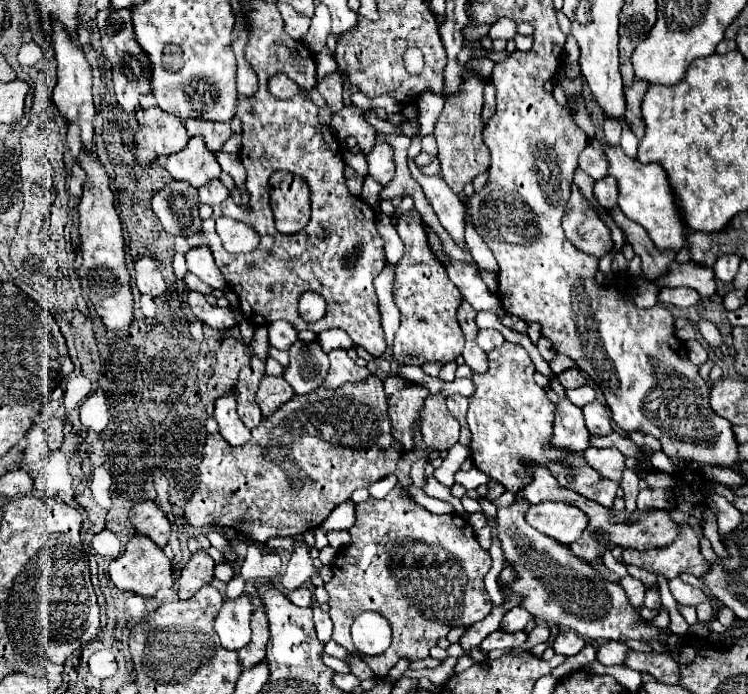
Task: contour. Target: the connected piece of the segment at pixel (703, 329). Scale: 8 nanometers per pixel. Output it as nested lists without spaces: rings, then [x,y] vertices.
[[[700,321],[700,323],[698,323],[698,331],[700,331],[700,335],[710,343],[710,347],[718,349],[718,347],[722,345],[720,331],[716,329],[716,325],[714,325],[714,323],[710,323],[710,321]]]

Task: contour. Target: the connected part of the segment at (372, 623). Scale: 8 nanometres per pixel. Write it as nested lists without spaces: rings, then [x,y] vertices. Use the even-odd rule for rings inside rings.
[[[364,611],[358,615],[352,625],[352,639],[358,657],[374,657],[384,653],[390,647],[390,623],[376,611]]]

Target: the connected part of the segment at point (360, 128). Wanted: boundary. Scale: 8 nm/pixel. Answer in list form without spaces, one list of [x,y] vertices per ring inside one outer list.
[[[356,105],[334,113],[334,117],[330,121],[330,127],[334,129],[334,133],[336,133],[336,137],[340,141],[350,137],[350,135],[356,137],[362,155],[368,155],[374,149],[374,133],[376,133],[376,129],[364,121],[364,111],[358,109]]]

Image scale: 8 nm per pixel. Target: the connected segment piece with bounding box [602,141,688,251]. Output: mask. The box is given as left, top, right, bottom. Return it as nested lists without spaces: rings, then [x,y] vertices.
[[[602,141],[602,149],[608,159],[608,175],[616,177],[618,181],[618,207],[622,209],[622,213],[628,219],[640,223],[648,231],[650,239],[656,243],[658,249],[680,251],[682,247],[686,247],[688,229],[678,217],[680,213],[676,207],[676,197],[672,193],[672,187],[668,183],[664,169],[658,163],[644,165],[638,159],[630,159],[620,147],[610,145],[606,141]]]

